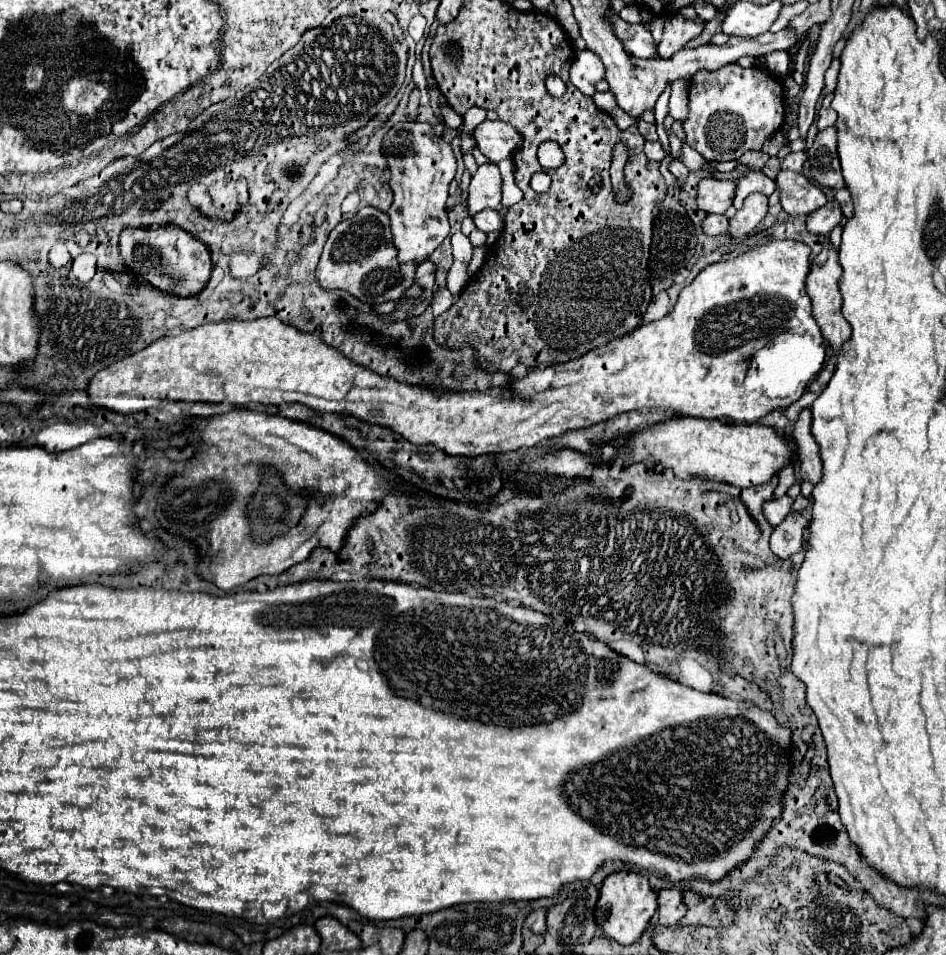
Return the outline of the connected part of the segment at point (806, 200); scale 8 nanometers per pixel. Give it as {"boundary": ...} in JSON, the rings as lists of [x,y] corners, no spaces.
{"boundary":[[[781,170],[776,177],[776,185],[782,189],[780,205],[788,215],[808,215],[826,203],[824,191],[812,185],[802,173]]]}

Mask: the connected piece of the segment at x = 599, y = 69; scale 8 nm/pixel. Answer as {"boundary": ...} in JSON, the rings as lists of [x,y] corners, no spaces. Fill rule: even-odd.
{"boundary":[[[590,49],[578,51],[574,65],[570,69],[570,81],[584,93],[584,95],[594,95],[596,93],[596,83],[604,79],[604,67],[602,59],[598,59]]]}

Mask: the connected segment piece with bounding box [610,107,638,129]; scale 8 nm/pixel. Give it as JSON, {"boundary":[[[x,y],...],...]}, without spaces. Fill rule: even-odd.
{"boundary":[[[616,107],[612,113],[610,113],[612,117],[614,117],[614,121],[616,121],[616,125],[620,127],[620,129],[628,129],[628,127],[632,127],[632,125],[636,125],[638,123],[638,119],[634,119],[634,117],[628,117],[620,107]]]}

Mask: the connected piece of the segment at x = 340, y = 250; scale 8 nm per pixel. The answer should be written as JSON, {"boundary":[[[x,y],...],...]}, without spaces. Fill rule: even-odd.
{"boundary":[[[362,207],[352,219],[338,223],[324,245],[324,251],[322,251],[318,269],[316,269],[318,283],[324,289],[350,291],[354,297],[366,303],[384,303],[384,301],[400,299],[402,293],[414,285],[418,263],[398,263],[398,249],[392,243],[392,235],[390,235],[390,229],[386,229],[386,223],[390,223],[388,213],[376,207]]]}

